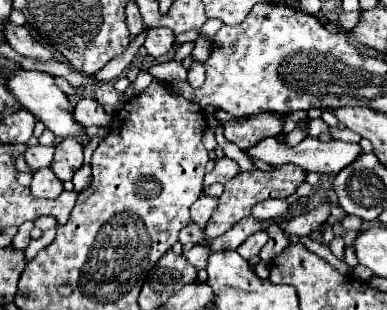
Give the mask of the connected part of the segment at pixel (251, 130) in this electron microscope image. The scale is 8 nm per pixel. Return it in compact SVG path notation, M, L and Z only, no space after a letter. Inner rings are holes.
M257 114L253 118L247 118L245 122L225 124L225 138L237 144L241 150L249 150L263 138L273 134L277 136L279 132L283 132L279 114Z

